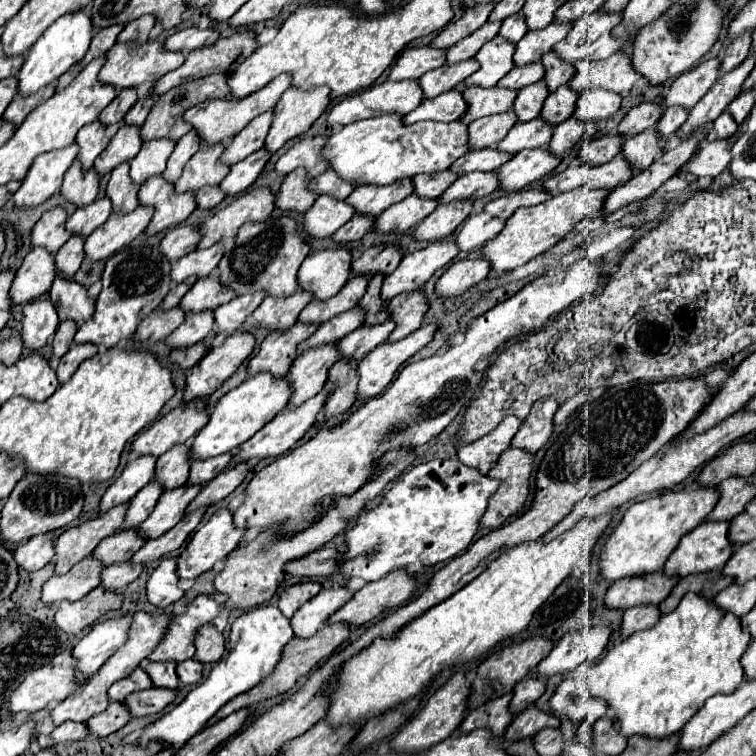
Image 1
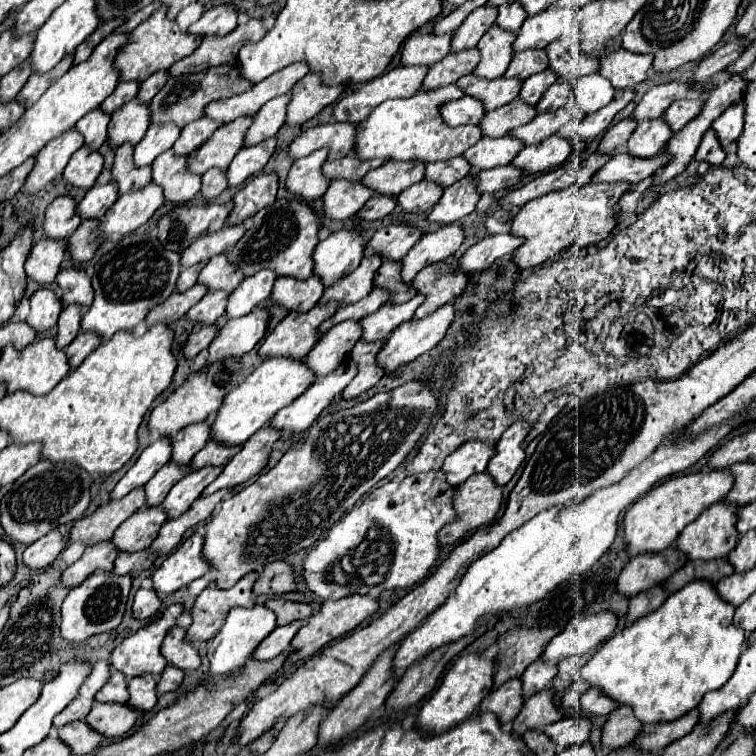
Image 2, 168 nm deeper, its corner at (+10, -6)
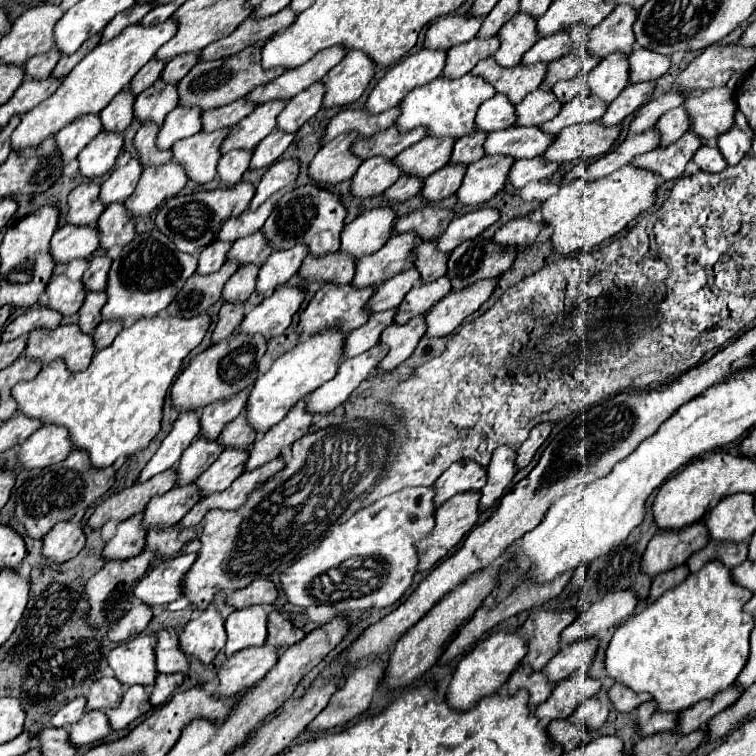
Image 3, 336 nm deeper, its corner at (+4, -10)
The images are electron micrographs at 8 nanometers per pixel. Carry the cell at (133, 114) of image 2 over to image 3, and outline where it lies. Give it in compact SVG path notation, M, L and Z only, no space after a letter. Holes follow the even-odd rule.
M157 80L153 86L143 90L135 100L135 116L145 122L153 120L155 124L163 124L165 116L179 104L177 84L167 84Z

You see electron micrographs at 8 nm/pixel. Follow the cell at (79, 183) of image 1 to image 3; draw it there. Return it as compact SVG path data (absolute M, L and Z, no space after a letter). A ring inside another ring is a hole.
M99 132L87 148L79 152L81 174L85 178L97 178L109 172L123 148L123 134L121 132Z

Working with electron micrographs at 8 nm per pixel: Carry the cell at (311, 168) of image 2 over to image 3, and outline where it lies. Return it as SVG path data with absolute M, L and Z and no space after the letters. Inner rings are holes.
M347 132L327 142L313 158L309 166L309 176L323 186L335 186L343 180L349 180L355 174L355 168L363 160L359 156L351 156L351 144L355 142L355 134Z

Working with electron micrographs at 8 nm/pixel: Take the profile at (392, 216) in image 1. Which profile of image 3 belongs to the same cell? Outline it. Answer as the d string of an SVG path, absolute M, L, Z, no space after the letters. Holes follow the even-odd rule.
M447 164L441 170L433 172L431 176L425 178L423 190L421 194L429 200L429 202L439 202L451 194L455 194L459 190L459 184L463 182L467 166L465 164Z

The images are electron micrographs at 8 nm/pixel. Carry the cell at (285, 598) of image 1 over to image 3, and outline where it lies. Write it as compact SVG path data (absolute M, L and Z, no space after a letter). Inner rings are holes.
M271 612L269 614L269 624L267 624L267 644L275 644L275 648L289 648L295 642L299 642L305 634L301 628L295 628L281 612Z

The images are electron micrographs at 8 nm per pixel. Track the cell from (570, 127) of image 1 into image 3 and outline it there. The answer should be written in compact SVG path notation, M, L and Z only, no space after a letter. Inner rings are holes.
M647 80L647 82L639 82L639 84L627 84L627 88L609 104L609 110L605 112L601 122L607 126L619 124L625 116L633 114L637 108L647 104L653 96L653 90L655 90L655 80L651 80L651 82Z

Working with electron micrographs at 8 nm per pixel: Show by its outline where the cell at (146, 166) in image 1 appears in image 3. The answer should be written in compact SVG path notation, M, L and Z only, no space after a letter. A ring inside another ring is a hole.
M181 104L167 114L165 124L157 136L159 148L171 148L179 138L193 136L201 130L201 112L199 108L183 108Z

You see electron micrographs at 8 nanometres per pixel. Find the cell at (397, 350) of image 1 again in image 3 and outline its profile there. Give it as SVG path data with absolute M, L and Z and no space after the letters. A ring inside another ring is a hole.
M497 278L475 282L459 292L447 294L439 300L427 316L427 336L447 336L451 334L469 314L477 312L479 306L491 296Z

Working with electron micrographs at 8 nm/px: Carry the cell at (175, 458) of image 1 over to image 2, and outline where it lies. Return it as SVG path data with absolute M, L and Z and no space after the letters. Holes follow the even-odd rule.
M209 422L191 424L189 428L183 428L177 432L177 436L171 438L171 462L189 466L191 458L207 444L209 440Z

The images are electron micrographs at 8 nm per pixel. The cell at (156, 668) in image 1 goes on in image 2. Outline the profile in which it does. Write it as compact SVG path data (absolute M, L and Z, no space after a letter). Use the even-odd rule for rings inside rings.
M149 674L131 678L129 682L129 704L137 710L151 710L157 702L157 680Z

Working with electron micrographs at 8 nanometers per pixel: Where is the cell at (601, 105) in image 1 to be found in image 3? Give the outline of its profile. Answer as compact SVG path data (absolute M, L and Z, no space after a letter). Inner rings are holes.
M613 52L611 56L607 56L607 60L601 60L589 74L591 94L611 104L619 96L619 92L629 84L627 60L629 54L623 56L623 52Z

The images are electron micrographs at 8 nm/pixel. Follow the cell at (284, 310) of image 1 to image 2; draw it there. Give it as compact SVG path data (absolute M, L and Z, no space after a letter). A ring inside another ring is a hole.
M311 276L303 282L293 278L277 278L273 284L271 300L287 312L309 312L319 302L323 290L325 288L317 276Z

